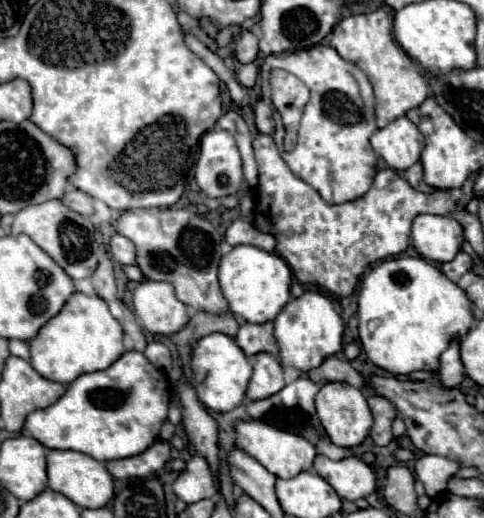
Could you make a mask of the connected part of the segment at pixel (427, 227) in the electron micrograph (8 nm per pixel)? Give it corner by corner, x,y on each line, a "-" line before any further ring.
420,214
412,222
412,246
416,252
434,262
450,262
464,242
464,232
458,220
448,216

